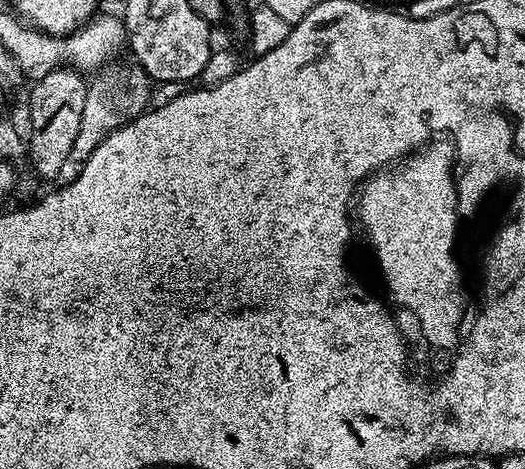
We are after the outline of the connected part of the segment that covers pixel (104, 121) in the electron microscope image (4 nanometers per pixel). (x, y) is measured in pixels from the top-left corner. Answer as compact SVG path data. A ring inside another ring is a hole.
M137 65L129 67L110 66L100 79L93 81L87 90L85 108L82 112L80 130L73 141L71 161L82 163L100 146L100 143L126 121L131 121L147 111L150 106L152 82L147 73Z

